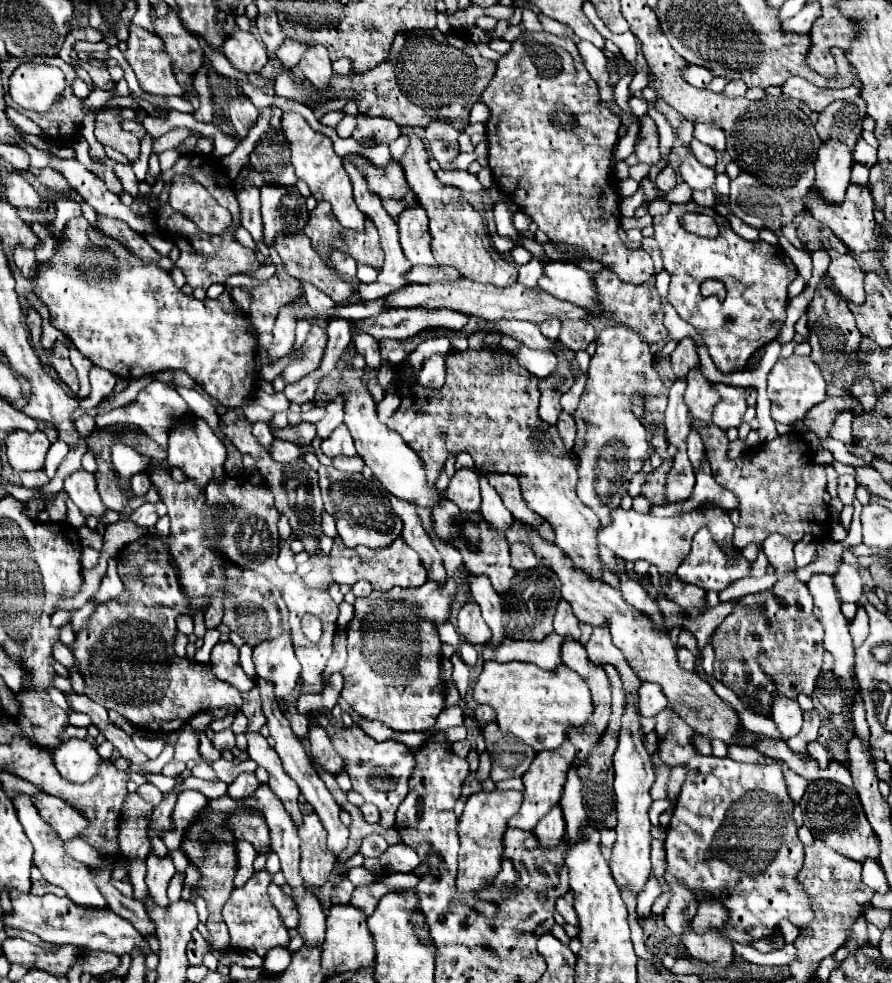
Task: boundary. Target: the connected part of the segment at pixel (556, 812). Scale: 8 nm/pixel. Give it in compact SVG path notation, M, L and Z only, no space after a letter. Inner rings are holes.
M553 806L553 810L549 810L541 822L537 822L535 834L539 836L541 846L553 846L565 834L565 818L559 806Z

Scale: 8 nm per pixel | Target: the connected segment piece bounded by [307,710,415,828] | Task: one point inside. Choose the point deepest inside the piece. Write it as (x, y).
(382, 769)

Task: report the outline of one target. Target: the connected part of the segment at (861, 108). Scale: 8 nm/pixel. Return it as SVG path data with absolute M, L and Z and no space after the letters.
M861 96L851 102L833 102L829 104L815 124L815 130L823 142L829 138L837 138L847 142L851 154L861 136L861 122L865 118L865 102Z

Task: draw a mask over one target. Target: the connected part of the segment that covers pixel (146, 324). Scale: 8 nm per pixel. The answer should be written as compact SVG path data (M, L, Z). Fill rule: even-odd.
M83 216L73 218L65 226L63 236L65 240L57 246L51 262L39 264L33 290L49 306L51 324L65 332L95 366L113 372L121 380L133 380L163 370L185 370L211 398L217 398L227 408L252 403L248 398L257 375L253 366L257 332L249 316L235 308L227 290L217 300L207 298L201 302L193 296L185 296L165 270L155 264L143 264L117 240L93 228Z

